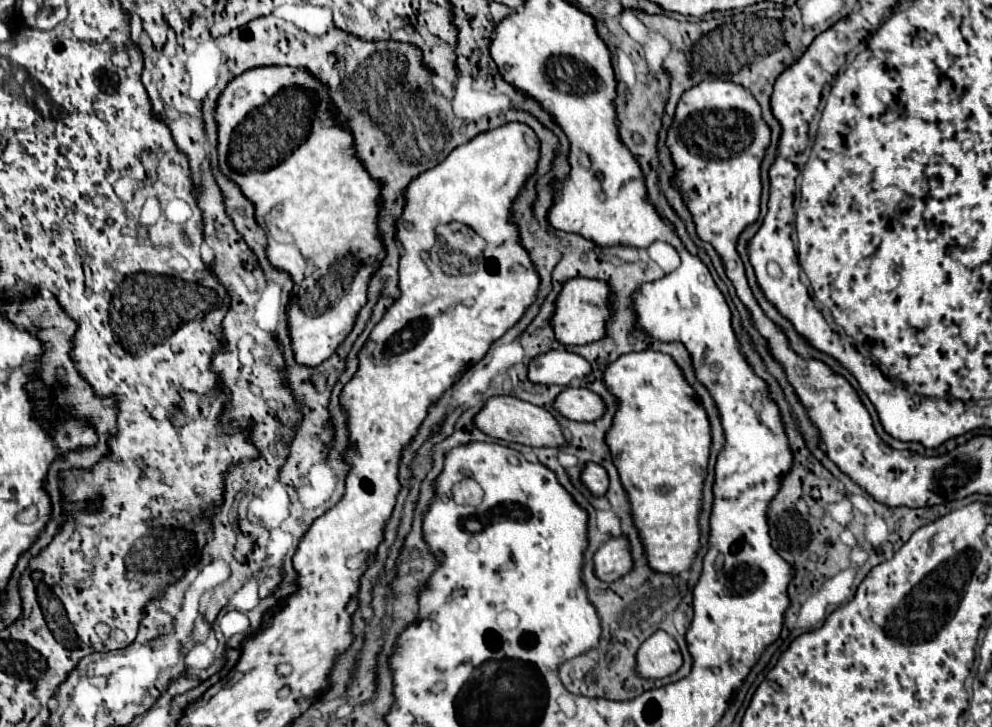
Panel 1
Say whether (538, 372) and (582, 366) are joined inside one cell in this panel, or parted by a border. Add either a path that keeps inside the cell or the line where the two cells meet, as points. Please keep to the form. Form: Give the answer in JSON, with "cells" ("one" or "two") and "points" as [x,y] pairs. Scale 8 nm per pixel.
{"cells":"one","points":[[560,367]]}

